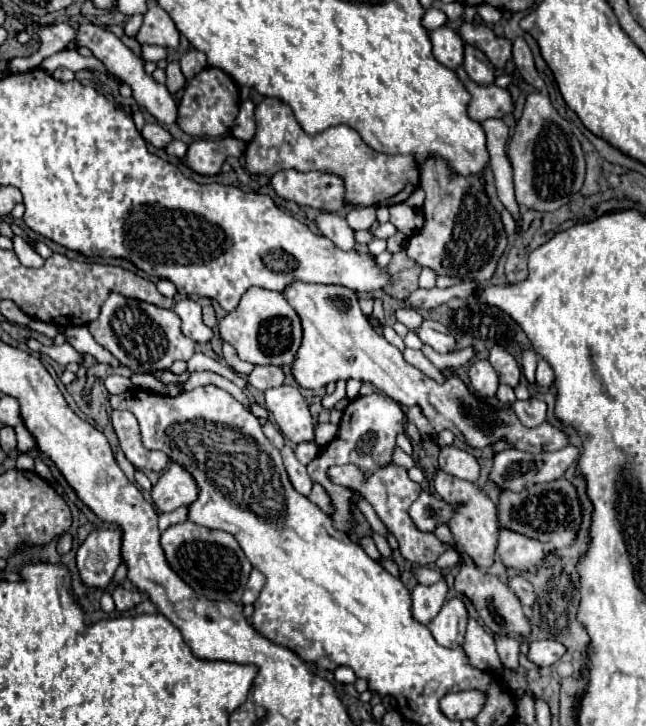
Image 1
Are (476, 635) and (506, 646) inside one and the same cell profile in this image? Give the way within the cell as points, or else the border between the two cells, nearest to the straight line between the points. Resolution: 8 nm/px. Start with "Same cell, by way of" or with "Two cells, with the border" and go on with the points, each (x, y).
Two cells, with the border (494, 636), (496, 643), (496, 652), (500, 657), (502, 668)

